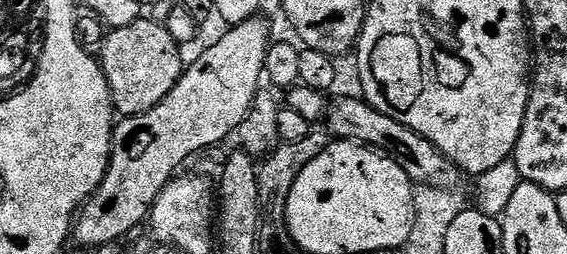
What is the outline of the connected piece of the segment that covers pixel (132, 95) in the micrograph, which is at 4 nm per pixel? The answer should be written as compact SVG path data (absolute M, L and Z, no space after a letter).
M149 19L111 29L100 46L100 64L108 79L115 110L122 117L135 117L152 111L176 87L184 72L183 50L168 35L165 24Z

